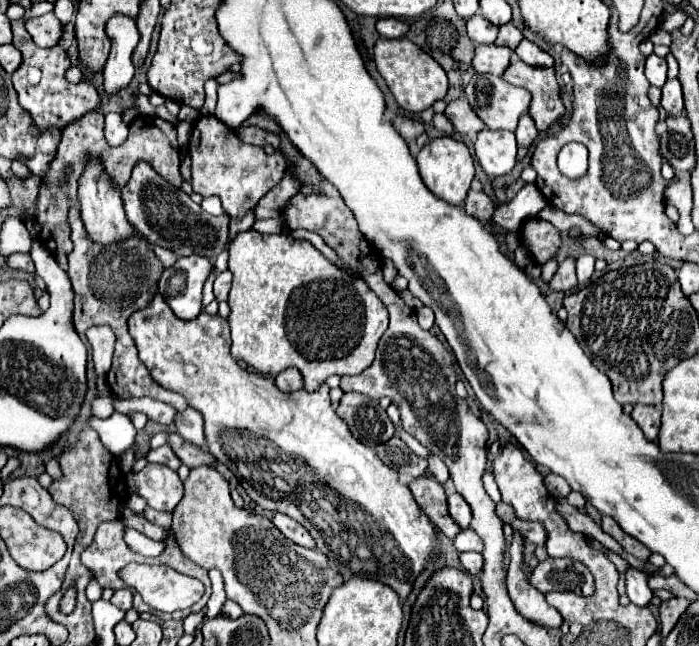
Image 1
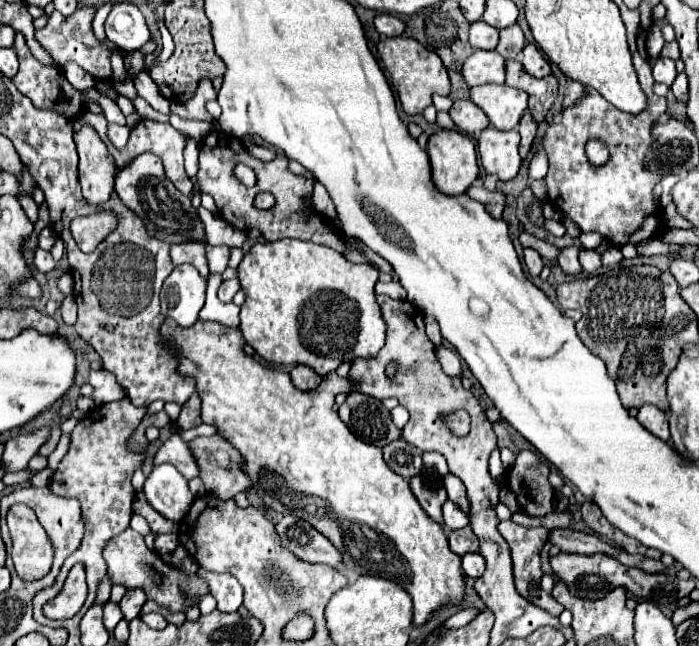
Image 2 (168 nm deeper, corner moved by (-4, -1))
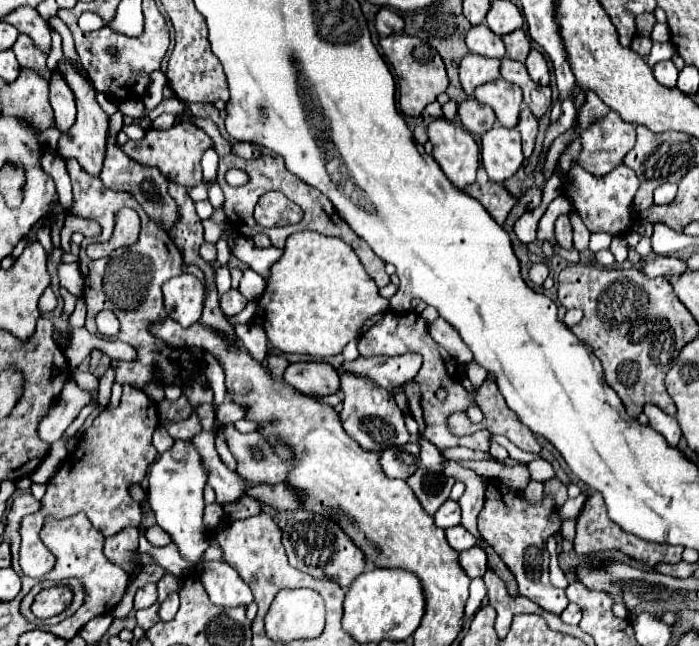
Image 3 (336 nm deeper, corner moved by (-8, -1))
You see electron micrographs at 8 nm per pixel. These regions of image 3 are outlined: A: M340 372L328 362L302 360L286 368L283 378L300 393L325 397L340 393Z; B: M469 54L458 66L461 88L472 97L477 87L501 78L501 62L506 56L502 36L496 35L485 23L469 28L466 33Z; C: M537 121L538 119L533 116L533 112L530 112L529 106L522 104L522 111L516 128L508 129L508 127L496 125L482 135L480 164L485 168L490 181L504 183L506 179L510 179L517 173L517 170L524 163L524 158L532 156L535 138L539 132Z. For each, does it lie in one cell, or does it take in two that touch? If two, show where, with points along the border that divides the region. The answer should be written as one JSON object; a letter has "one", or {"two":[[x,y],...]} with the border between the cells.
{"A":"one","B":{"two":[[470,52],[498,57],[501,60]]},"C":{"two":[[516,128],[520,135],[521,152],[524,157]]}}

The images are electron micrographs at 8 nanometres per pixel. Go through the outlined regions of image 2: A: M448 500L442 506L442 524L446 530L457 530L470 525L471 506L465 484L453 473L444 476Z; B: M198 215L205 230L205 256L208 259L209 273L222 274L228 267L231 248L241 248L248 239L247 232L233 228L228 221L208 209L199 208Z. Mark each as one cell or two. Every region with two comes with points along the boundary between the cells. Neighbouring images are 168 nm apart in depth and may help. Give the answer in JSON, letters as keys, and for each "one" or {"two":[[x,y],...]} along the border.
{"A":{"two":[[448,500],[452,500],[469,518]]},"B":{"two":[[206,245],[224,243],[231,247]]}}

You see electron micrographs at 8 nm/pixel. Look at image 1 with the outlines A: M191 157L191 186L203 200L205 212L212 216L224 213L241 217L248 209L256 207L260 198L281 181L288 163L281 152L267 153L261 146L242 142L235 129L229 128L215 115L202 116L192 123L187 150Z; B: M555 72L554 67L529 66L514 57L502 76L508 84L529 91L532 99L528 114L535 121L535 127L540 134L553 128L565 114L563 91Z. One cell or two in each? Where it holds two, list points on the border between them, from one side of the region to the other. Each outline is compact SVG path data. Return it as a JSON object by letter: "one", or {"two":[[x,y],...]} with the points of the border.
{"A":{"two":[[203,197],[206,195],[216,195],[220,199],[225,212]]},"B":"one"}

